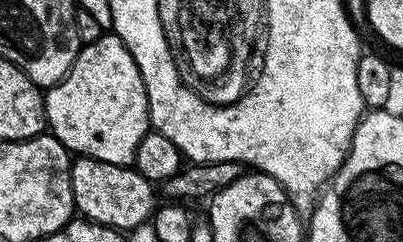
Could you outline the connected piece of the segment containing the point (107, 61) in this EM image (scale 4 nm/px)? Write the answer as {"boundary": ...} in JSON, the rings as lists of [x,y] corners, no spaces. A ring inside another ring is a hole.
{"boundary":[[[112,32],[102,33],[99,40],[82,45],[73,67],[65,73],[65,79],[44,91],[45,120],[53,137],[64,144],[66,150],[77,156],[103,160],[116,166],[133,166],[135,152],[139,148],[139,140],[150,133],[151,108],[147,104],[147,88],[143,88],[143,76],[139,76],[139,68],[127,52],[123,40],[119,40]]]}

